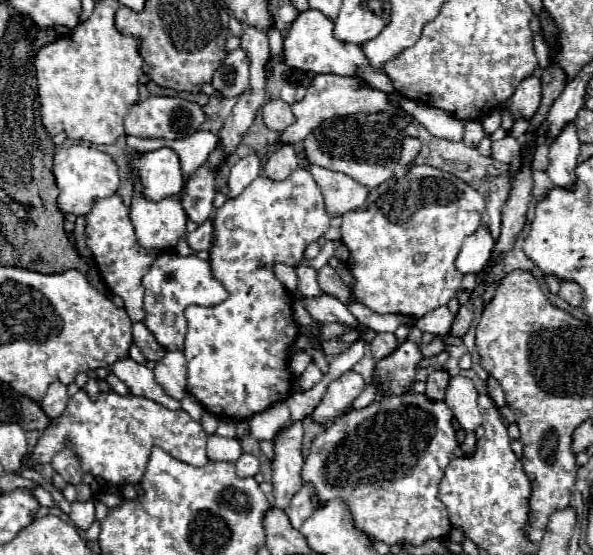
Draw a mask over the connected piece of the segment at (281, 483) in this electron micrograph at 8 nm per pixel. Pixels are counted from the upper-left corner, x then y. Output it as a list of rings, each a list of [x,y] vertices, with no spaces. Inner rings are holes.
[[[292,421],[290,427],[282,429],[278,439],[274,441],[272,487],[274,487],[274,499],[278,509],[284,509],[290,503],[292,495],[302,485],[302,477],[300,477],[304,467],[302,439],[304,439],[302,421]]]

